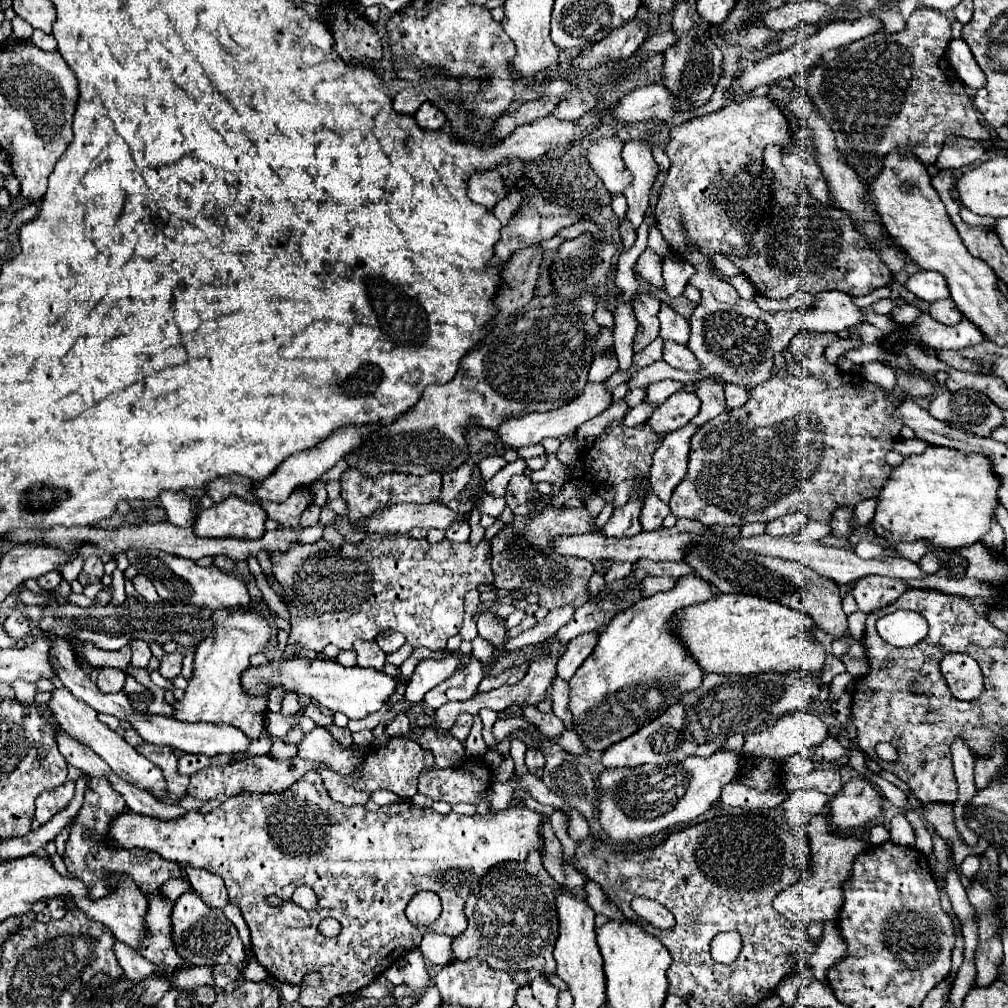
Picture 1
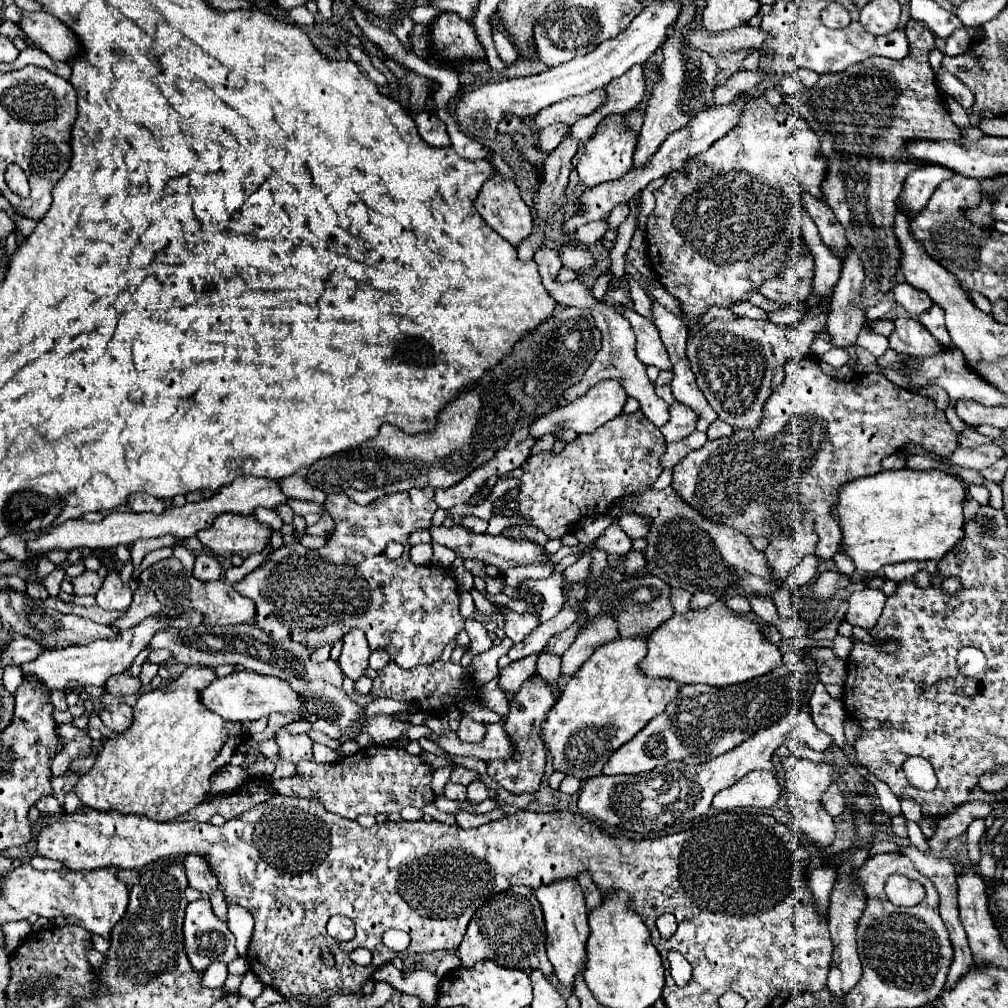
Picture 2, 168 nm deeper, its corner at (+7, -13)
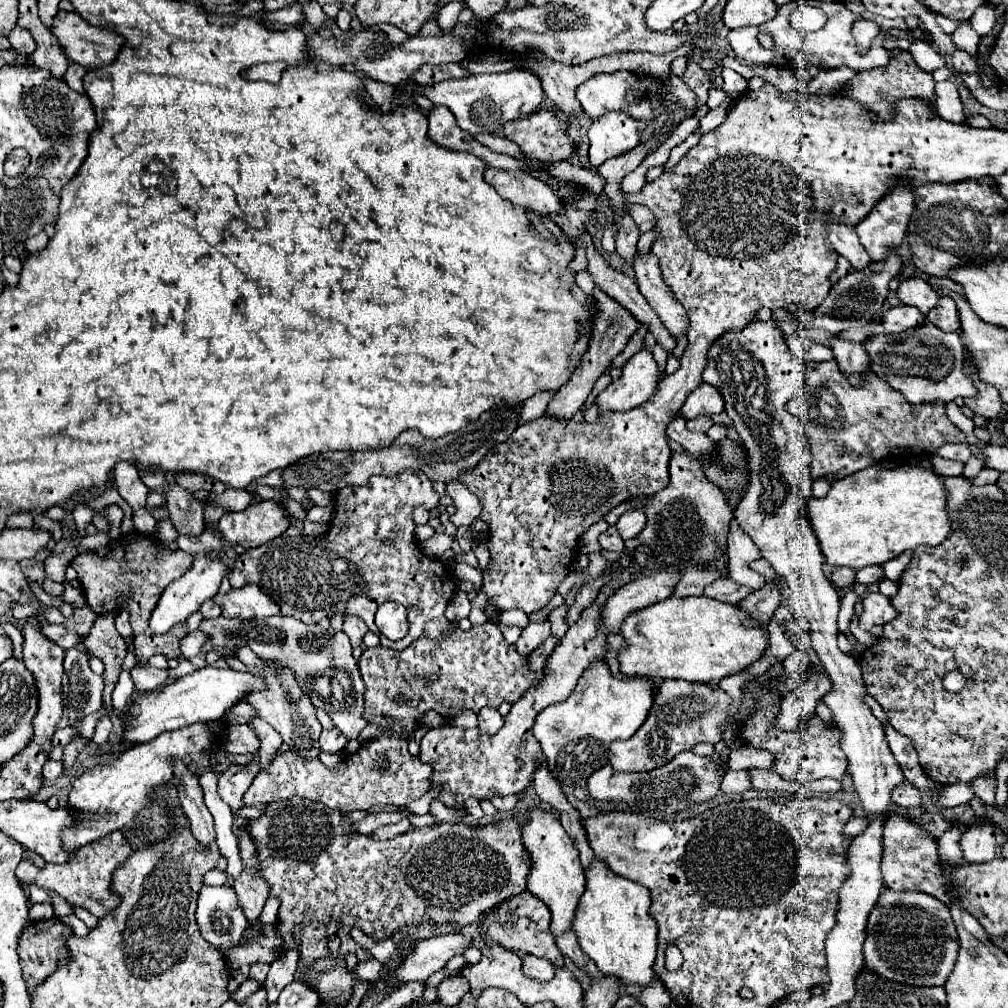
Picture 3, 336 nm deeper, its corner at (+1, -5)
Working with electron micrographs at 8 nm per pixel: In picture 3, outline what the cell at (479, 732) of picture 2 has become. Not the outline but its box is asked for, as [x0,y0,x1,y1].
[477,707,503,735]

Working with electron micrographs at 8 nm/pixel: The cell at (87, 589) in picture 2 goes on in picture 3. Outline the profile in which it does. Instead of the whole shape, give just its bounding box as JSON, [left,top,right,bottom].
[71,533,193,665]

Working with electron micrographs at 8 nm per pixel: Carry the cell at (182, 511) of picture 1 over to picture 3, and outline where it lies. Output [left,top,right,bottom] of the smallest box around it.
[113,463,151,529]

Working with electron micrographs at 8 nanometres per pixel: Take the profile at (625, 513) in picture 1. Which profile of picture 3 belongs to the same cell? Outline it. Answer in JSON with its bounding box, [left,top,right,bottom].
[599,525,625,551]

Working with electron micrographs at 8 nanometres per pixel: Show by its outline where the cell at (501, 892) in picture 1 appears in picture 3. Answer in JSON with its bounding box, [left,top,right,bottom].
[479,891,563,967]

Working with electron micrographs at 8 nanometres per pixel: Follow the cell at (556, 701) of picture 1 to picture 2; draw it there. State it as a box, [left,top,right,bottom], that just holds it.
[537,647,561,683]

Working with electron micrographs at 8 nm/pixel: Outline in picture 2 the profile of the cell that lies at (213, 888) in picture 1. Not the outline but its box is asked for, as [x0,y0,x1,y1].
[183,855,219,897]

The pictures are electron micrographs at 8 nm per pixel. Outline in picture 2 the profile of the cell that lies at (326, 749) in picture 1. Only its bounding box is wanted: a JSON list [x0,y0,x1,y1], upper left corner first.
[275,729,313,763]

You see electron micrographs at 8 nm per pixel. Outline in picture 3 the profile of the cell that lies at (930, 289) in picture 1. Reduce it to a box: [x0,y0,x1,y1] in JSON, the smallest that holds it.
[897,277,939,313]

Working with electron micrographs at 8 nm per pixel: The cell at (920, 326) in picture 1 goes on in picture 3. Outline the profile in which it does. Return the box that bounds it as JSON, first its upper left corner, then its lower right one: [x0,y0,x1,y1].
[881,307,925,333]

